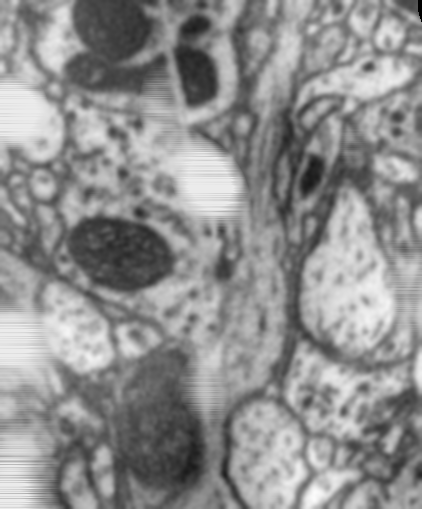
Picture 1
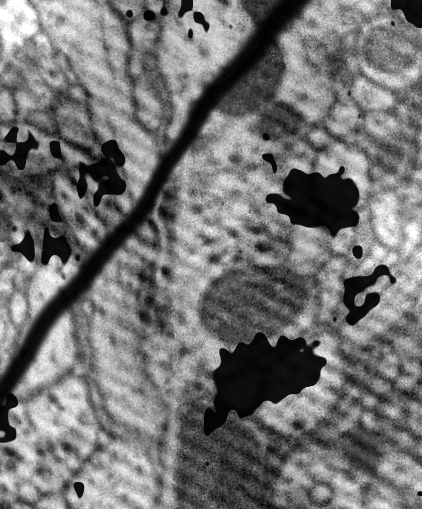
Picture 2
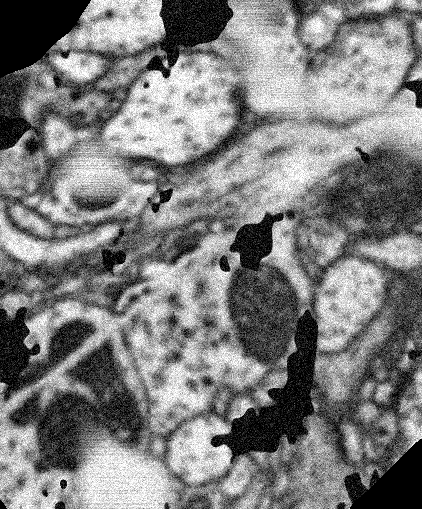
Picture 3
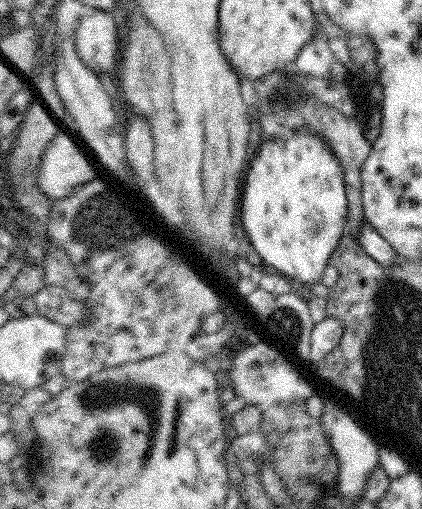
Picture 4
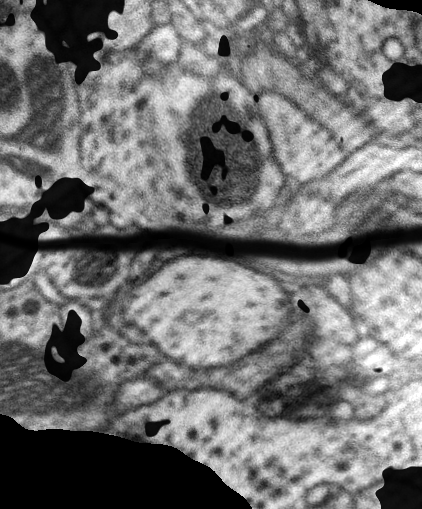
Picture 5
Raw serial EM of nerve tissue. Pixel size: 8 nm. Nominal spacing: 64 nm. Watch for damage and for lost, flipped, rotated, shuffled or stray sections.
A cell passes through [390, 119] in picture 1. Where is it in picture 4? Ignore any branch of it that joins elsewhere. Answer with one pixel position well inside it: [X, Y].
[385, 399]

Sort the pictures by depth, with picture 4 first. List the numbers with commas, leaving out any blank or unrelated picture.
4, 5, 3, 1, 2

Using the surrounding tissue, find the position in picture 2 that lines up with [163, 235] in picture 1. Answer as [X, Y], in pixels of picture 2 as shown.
[211, 284]

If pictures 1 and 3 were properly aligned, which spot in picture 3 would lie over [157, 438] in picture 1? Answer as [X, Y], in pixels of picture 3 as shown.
[389, 181]

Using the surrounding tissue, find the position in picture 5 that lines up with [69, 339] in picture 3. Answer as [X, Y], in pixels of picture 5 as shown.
[31, 171]

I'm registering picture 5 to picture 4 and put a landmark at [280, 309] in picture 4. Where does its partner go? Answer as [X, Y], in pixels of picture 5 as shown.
[119, 259]

